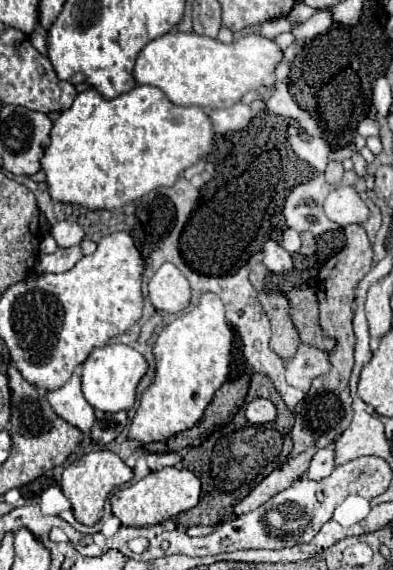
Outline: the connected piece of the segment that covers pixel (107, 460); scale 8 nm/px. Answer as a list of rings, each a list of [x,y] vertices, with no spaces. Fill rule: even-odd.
[[[101,449],[101,451],[91,451],[65,467],[63,479],[61,479],[61,491],[71,501],[75,519],[83,525],[95,525],[103,515],[103,505],[105,505],[105,499],[109,497],[109,493],[115,487],[119,487],[131,479],[133,479],[133,471],[121,461],[121,457],[113,451]]]

